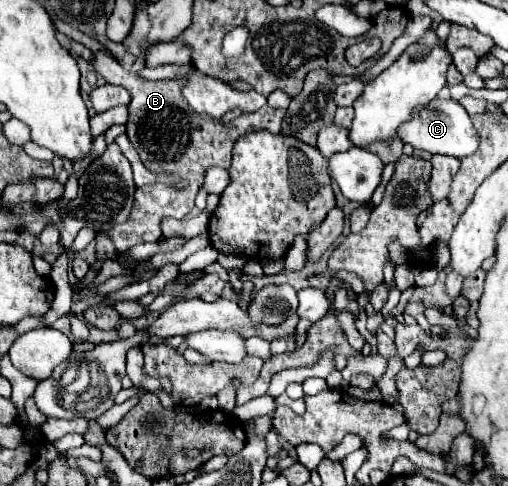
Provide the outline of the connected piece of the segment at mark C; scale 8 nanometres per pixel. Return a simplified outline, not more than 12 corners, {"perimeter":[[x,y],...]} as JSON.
{"perimeter":[[436,97],[398,127],[430,155],[466,157],[478,135],[466,109]]}

